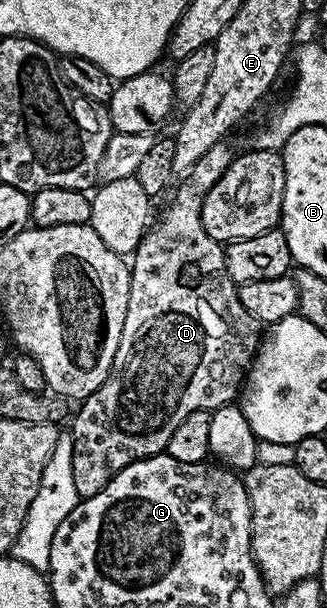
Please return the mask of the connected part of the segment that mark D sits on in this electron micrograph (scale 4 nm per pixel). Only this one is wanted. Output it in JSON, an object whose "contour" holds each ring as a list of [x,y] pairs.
{"contour":[[[227,141],[214,144],[214,148],[175,183],[168,207],[161,212],[160,219],[158,214],[149,225],[144,239],[131,255],[130,300],[122,340],[118,340],[118,352],[114,352],[114,364],[102,385],[79,403],[80,411],[70,427],[74,488],[78,488],[82,500],[102,492],[122,468],[153,454],[165,453],[170,436],[174,436],[174,428],[178,428],[190,412],[211,412],[219,406],[229,405],[235,399],[232,397],[241,393],[242,383],[256,357],[262,341],[261,323],[242,308],[237,283],[224,268],[225,247],[202,228],[202,204],[210,188],[218,184],[222,172],[230,168],[234,157],[234,150],[228,145]]]}

